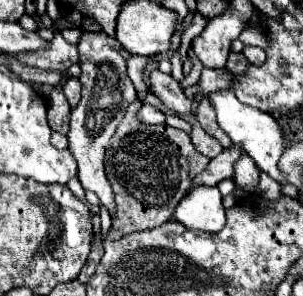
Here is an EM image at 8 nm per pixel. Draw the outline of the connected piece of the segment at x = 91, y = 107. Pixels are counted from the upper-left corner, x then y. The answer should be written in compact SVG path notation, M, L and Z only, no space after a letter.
M82 31L78 41L80 51L80 83L82 83L82 99L76 109L72 109L70 117L70 131L68 131L68 149L72 151L78 163L78 179L84 189L90 189L98 195L102 205L114 213L114 193L104 175L104 151L114 135L116 127L124 119L126 107L136 99L136 89L126 73L126 59L114 47L116 41L110 39L106 33L88 33Z

